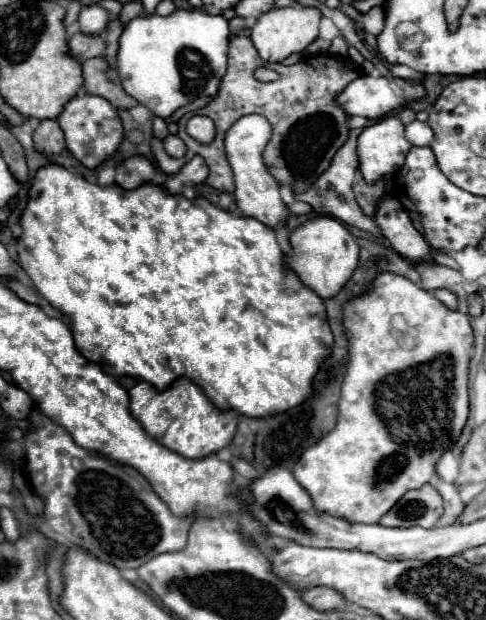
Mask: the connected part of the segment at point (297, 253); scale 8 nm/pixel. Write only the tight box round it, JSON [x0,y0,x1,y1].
[285,217,359,299]

